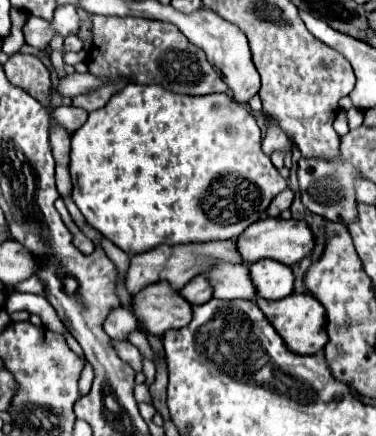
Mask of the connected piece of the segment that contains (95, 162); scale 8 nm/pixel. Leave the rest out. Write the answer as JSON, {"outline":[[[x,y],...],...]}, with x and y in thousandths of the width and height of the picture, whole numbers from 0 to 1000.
{"outline":[[[340,193],[340,202],[319,206],[293,225],[293,234],[239,257],[229,284],[191,307],[191,344],[186,344],[186,408],[197,422],[191,459],[223,491],[229,509],[266,528],[277,546],[287,546],[298,560],[309,560],[335,583],[378,583],[420,560],[500,560],[500,555],[553,555],[553,550],[612,550],[633,546],[665,514],[702,500],[707,477],[718,459],[761,431],[761,413],[745,404],[745,394],[729,385],[718,362],[697,349],[697,307],[676,275],[676,266],[654,252],[654,243],[622,234],[601,216],[553,216],[553,220],[495,220],[495,216],[457,216],[436,206],[431,197],[372,197],[372,193]]]}

